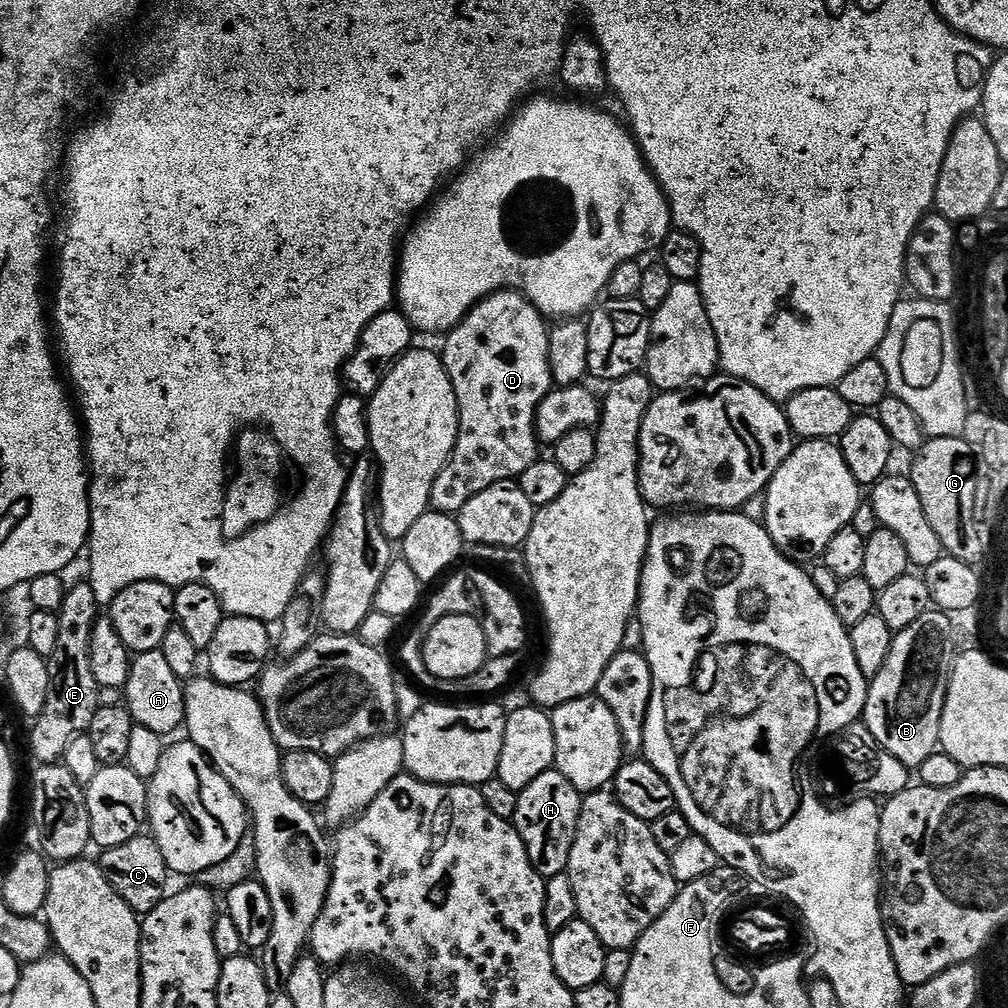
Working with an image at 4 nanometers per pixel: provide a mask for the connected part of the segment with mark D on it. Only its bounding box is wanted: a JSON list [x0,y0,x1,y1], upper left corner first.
[431,290,554,514]

